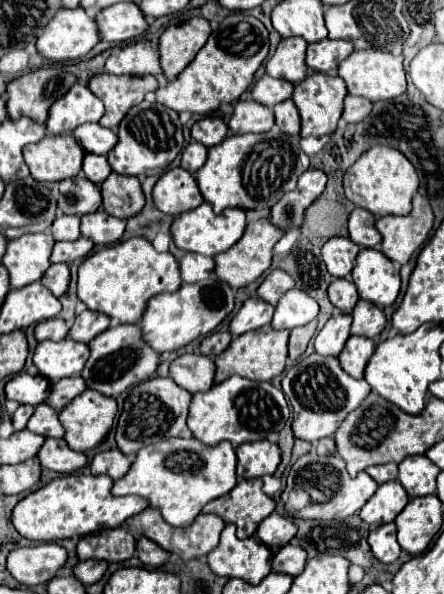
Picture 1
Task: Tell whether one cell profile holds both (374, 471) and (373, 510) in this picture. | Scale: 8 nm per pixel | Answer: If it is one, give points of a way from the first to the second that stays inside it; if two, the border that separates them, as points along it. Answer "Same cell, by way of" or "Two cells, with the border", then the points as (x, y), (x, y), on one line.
Two cells, with the border (378, 485), (386, 484), (391, 480), (398, 480)

